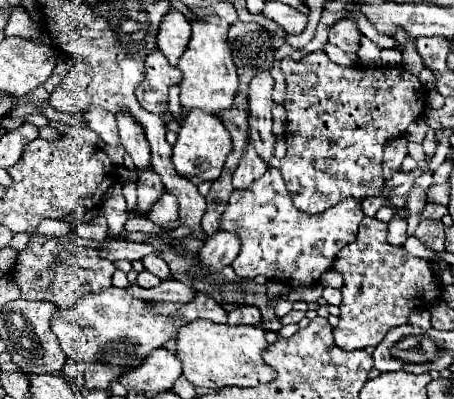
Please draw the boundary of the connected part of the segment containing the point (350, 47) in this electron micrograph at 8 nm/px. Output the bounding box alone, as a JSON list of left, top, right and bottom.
[329,18,359,52]

